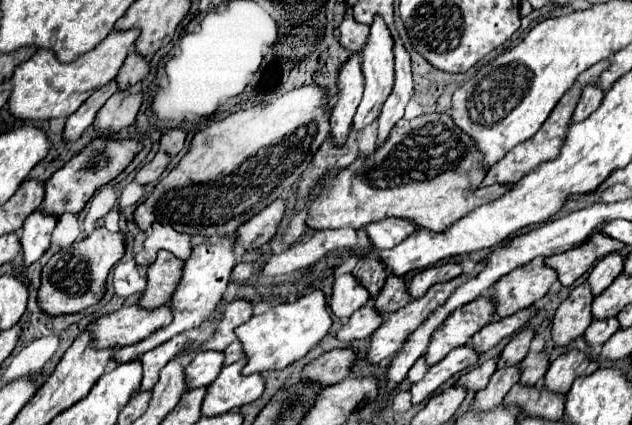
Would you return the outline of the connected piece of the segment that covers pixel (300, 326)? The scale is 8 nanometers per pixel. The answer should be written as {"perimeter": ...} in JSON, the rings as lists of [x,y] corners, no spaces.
{"perimeter":[[[313,290],[311,294],[301,296],[295,302],[283,302],[259,316],[251,316],[245,324],[235,328],[235,336],[241,342],[247,364],[243,368],[243,376],[267,370],[283,370],[295,360],[303,358],[331,328],[331,312],[325,304],[325,294],[321,290]]]}

